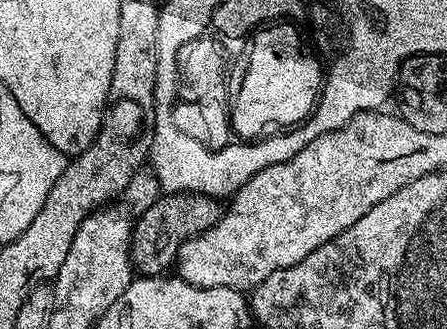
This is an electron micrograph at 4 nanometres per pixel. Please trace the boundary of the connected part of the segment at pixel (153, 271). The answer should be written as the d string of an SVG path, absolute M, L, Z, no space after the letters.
M166 193L148 211L137 214L130 237L130 264L143 277L156 277L175 264L180 247L188 237L208 231L217 223L224 209L215 198L203 193Z

